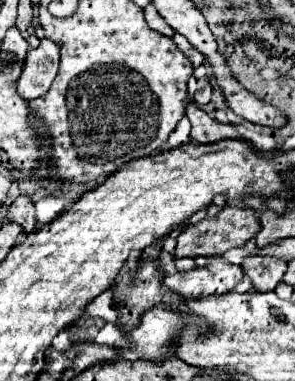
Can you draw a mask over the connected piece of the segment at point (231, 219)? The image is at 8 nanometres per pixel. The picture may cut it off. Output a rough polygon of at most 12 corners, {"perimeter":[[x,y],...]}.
{"perimeter":[[235,205],[191,223],[175,259],[221,255],[243,247],[259,213]]}

